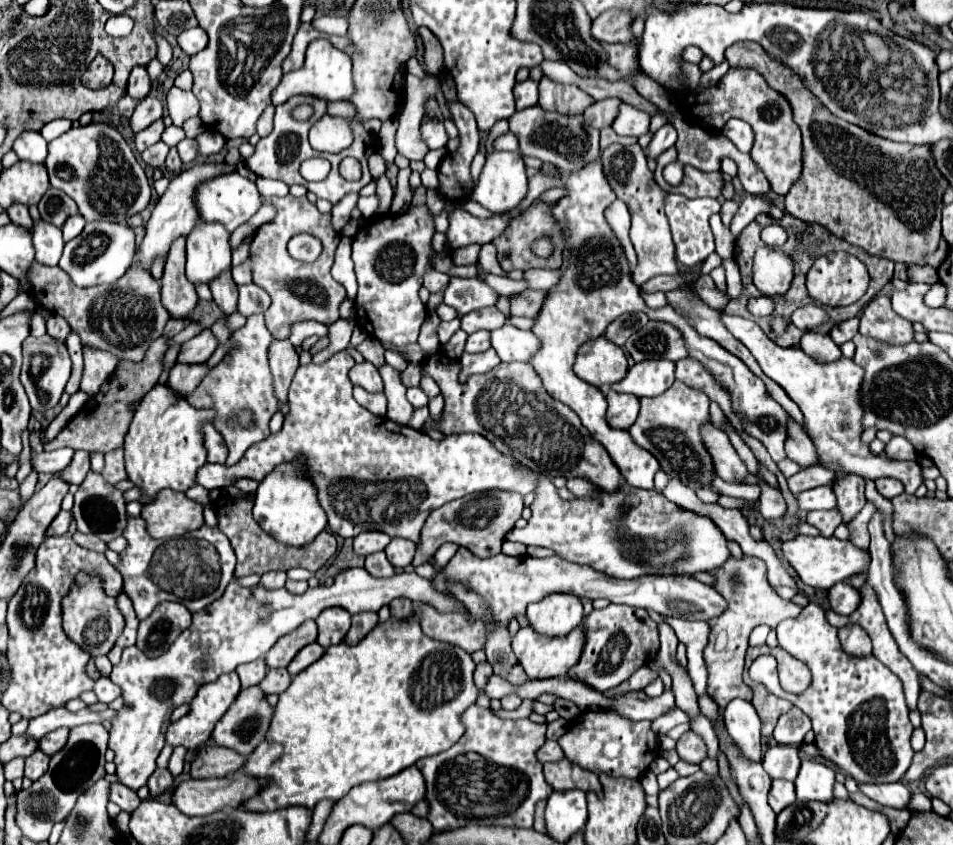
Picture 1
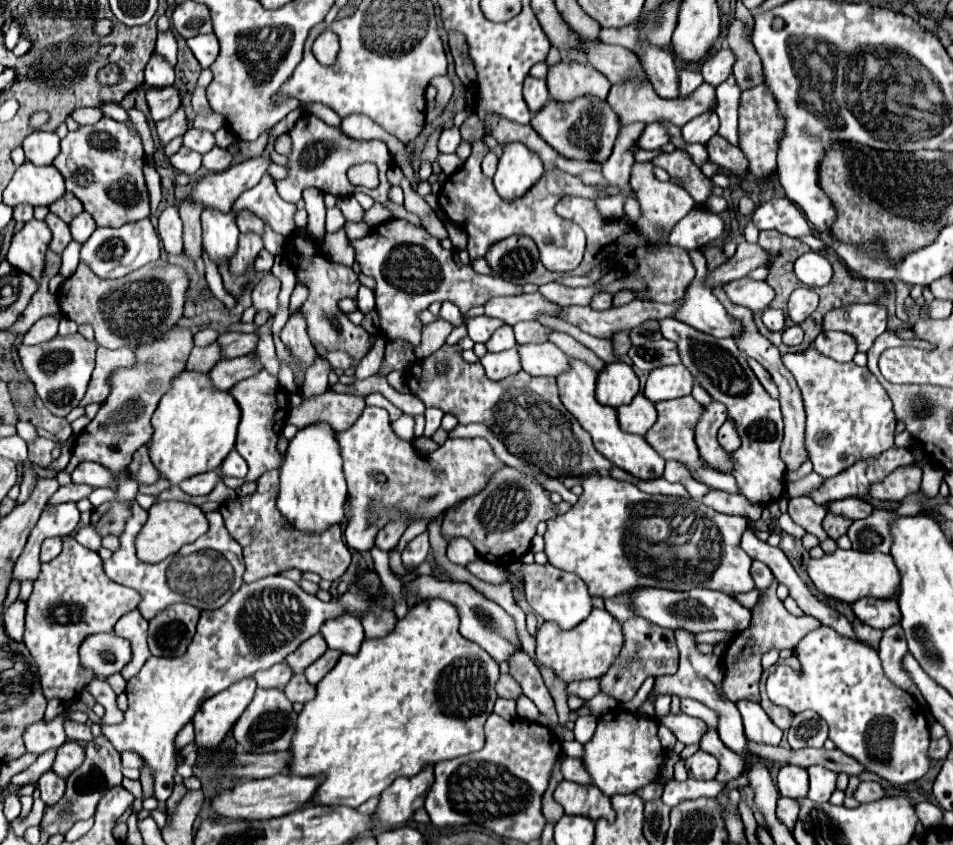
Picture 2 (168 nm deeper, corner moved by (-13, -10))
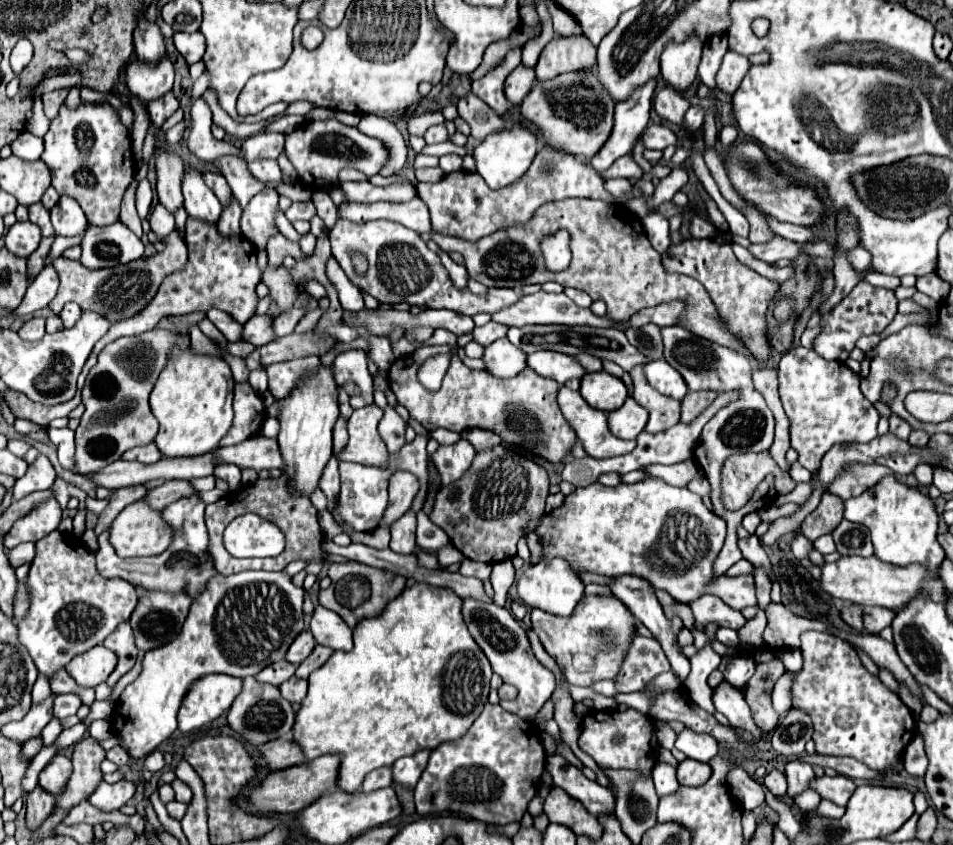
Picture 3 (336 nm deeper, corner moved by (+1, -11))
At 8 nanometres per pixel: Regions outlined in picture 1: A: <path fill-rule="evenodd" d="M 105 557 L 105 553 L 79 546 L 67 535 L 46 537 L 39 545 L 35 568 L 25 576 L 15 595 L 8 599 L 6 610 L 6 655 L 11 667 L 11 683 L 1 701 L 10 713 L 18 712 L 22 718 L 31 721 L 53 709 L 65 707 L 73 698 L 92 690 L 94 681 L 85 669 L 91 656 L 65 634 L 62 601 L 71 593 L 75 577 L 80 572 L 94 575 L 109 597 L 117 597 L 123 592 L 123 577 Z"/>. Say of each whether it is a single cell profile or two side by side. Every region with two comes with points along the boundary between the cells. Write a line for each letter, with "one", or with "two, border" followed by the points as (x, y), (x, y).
A: one

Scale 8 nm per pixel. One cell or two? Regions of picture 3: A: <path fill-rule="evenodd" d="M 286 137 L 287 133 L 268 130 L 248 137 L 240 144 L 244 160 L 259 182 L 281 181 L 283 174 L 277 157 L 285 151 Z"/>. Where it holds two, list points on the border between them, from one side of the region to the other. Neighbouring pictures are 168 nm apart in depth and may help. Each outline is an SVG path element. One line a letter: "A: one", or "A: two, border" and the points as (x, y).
A: two, border (276, 159), (270, 157), (256, 158), (248, 163)

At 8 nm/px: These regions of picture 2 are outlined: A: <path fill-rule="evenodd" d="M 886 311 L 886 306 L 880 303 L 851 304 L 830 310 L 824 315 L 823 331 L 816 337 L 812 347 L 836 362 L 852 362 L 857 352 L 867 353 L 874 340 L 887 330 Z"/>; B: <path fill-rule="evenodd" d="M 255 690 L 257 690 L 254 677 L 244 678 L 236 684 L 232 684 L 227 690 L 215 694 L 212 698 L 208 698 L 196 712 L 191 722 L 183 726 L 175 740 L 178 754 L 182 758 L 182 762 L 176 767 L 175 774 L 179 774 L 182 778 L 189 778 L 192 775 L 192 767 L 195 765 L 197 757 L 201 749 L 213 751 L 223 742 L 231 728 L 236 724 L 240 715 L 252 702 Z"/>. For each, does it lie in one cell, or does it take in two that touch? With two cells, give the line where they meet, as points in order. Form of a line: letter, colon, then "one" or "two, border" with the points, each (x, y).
A: two, border (823, 331), (845, 331), (855, 341), (857, 351)
B: two, border (192, 721), (194, 737), (179, 751)

